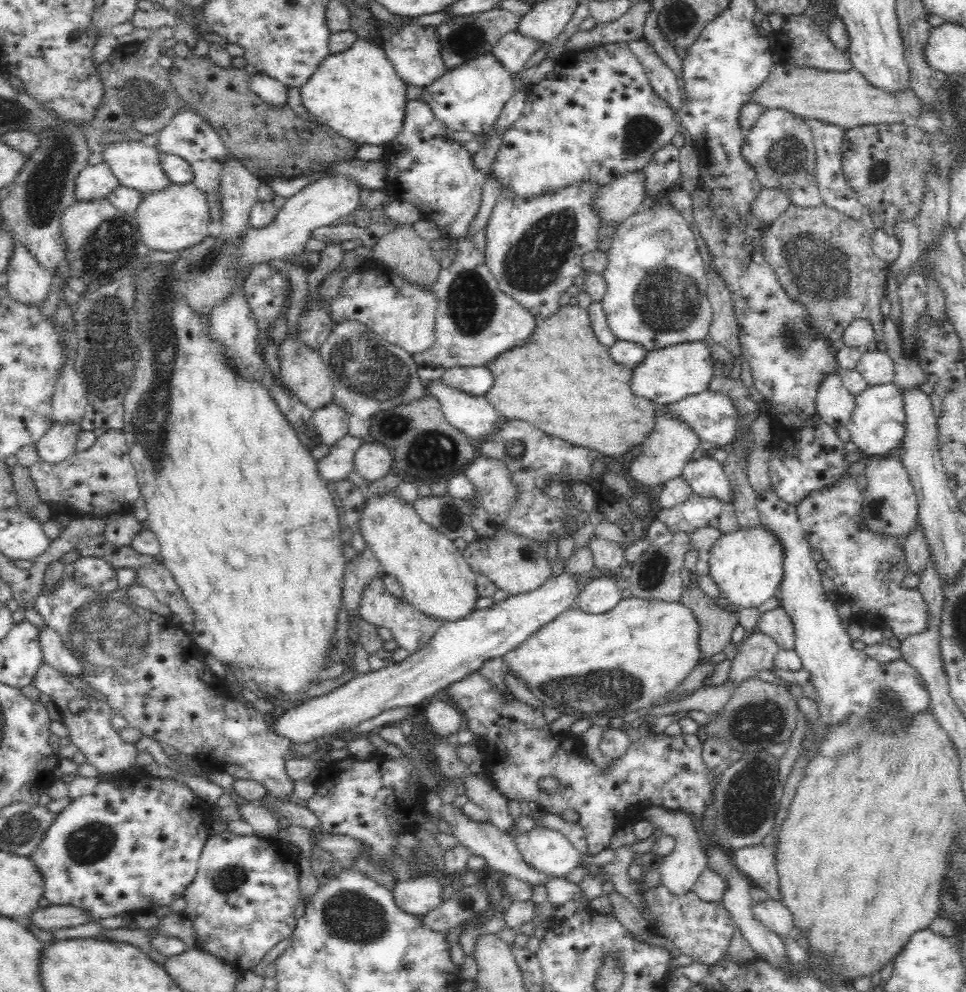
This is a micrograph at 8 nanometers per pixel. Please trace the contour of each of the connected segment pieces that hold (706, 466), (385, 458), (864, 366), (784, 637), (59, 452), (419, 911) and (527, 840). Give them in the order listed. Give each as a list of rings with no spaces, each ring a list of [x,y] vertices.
[[[712,457],[689,460],[682,469],[681,477],[690,485],[692,493],[702,497],[713,497],[725,504],[731,502],[732,490],[723,466]]]
[[[365,440],[354,455],[354,470],[369,481],[375,481],[383,477],[394,468],[393,456],[388,448],[380,442]]]
[[[879,349],[863,351],[855,369],[862,375],[868,386],[893,382],[895,376],[894,361],[886,351]]]
[[[781,606],[759,612],[755,629],[774,638],[779,649],[794,649],[795,627],[789,614]]]
[[[53,423],[35,444],[39,460],[46,464],[56,464],[66,460],[76,451],[76,439],[80,431],[81,427],[75,424]]]
[[[423,873],[420,877],[398,881],[391,890],[395,905],[412,916],[421,916],[434,910],[440,903],[441,889],[446,878]]]
[[[533,827],[532,832],[512,836],[524,860],[554,878],[567,875],[577,866],[582,866],[580,853],[574,845],[557,830]]]

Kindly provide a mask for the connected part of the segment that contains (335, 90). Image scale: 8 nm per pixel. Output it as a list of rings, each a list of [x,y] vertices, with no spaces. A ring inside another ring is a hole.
[[[356,40],[353,46],[350,46],[348,50],[344,52],[338,52],[338,54],[328,54],[324,60],[318,63],[314,74],[300,86],[300,100],[304,110],[311,118],[318,120],[321,125],[326,125],[328,128],[331,128],[336,134],[349,138],[350,140],[357,141],[359,144],[370,144],[377,146],[386,145],[398,134],[400,130],[400,125],[402,124],[402,117],[404,116],[404,107],[405,102],[407,101],[406,96],[406,84],[404,81],[398,77],[398,74],[395,72],[395,68],[392,66],[392,63],[388,61],[385,51],[382,47],[377,46],[376,44],[366,41],[366,40]]]

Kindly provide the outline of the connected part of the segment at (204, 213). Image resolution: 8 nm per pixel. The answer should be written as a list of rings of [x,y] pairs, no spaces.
[[[190,182],[168,183],[162,190],[141,193],[141,201],[133,217],[144,244],[154,251],[179,251],[200,242],[202,238],[211,238],[208,233],[210,219],[205,196]]]

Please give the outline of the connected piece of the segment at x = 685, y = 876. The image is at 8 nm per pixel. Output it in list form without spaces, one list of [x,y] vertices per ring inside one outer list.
[[[654,803],[646,805],[642,810],[643,818],[648,819],[656,828],[661,828],[666,835],[672,835],[676,846],[674,852],[668,854],[659,866],[660,882],[664,885],[672,896],[682,896],[693,890],[694,883],[707,868],[704,842],[700,833],[697,832],[694,818],[687,814],[669,812],[667,808]]]

